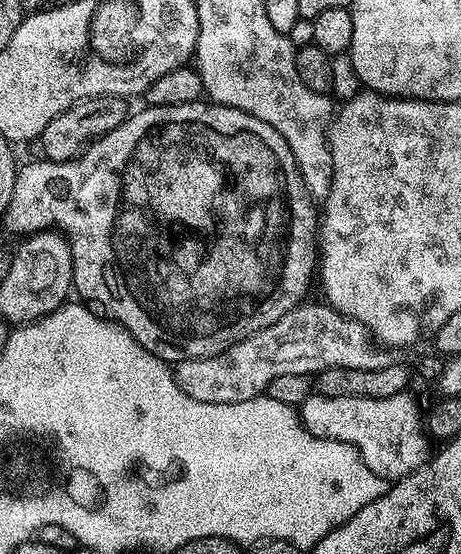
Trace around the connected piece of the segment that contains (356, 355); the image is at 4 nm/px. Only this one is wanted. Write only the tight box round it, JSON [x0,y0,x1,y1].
[175,303,395,404]

